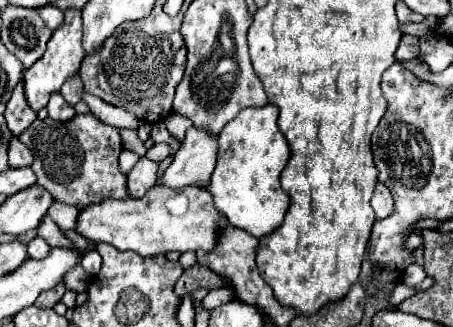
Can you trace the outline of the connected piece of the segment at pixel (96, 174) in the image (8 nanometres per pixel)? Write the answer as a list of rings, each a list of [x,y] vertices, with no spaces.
[[[92,113],[74,115],[64,123],[52,121],[50,117],[44,121],[36,119],[24,133],[18,135],[18,139],[32,149],[32,171],[38,177],[38,185],[44,187],[54,199],[74,205],[82,211],[88,205],[104,199],[130,197],[126,177],[118,167],[118,155],[122,151],[118,129],[98,121]]]

